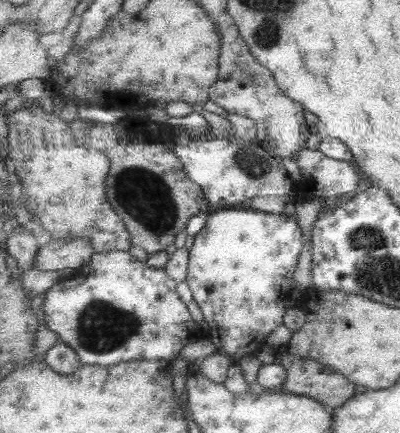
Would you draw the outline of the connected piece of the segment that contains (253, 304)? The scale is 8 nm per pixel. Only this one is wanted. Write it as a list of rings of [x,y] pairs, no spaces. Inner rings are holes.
[[[229,208],[227,210],[212,210],[206,214],[205,226],[195,235],[194,244],[190,248],[190,266],[188,271],[188,277],[186,282],[194,296],[194,301],[201,308],[204,319],[210,327],[211,342],[215,344],[219,353],[225,353],[235,362],[240,362],[242,358],[249,354],[254,354],[263,348],[266,344],[266,339],[272,335],[272,333],[284,325],[284,317],[290,307],[289,301],[294,298],[293,276],[297,272],[297,266],[299,266],[299,256],[303,252],[303,232],[301,232],[301,226],[297,224],[297,218],[295,216],[287,216],[287,214],[271,214],[271,212],[255,211],[249,208],[235,209]]]

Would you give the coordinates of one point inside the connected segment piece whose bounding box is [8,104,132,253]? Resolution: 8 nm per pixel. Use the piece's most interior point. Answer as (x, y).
(63, 184)

